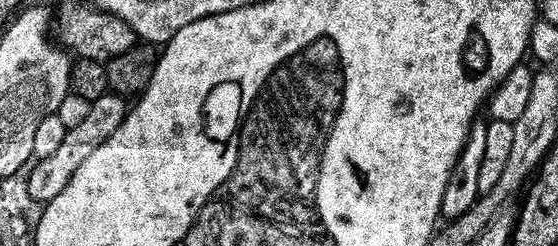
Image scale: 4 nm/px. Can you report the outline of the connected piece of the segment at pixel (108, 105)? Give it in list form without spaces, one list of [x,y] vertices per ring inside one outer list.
[[[111,91],[92,101],[89,114],[77,126],[67,129],[58,150],[44,159],[37,160],[31,166],[29,183],[27,183],[31,200],[36,203],[38,201],[40,205],[52,201],[76,173],[78,167],[86,161],[87,156],[104,145],[106,139],[118,129],[127,110],[127,100]]]

